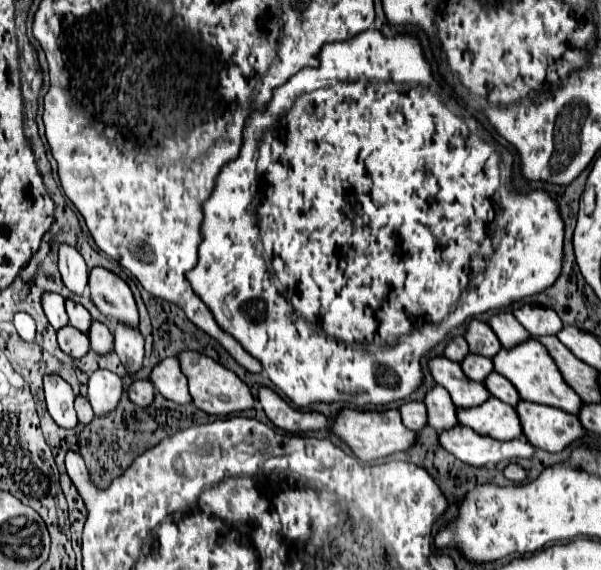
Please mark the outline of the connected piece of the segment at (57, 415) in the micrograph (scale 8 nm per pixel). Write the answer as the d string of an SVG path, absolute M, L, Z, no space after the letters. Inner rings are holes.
M46 377L44 381L44 393L46 393L46 405L52 419L64 427L74 429L78 425L76 411L74 411L74 393L72 387L62 381L62 377Z

